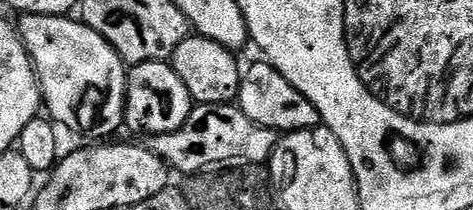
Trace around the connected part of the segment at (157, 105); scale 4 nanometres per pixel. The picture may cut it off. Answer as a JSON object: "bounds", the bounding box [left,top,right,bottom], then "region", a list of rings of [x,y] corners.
{"bounds":[125,61,196,136],"region":[[[169,61],[139,62],[129,67],[126,75],[126,121],[125,129],[139,130],[145,136],[171,134],[176,132],[188,120],[190,111],[196,103],[190,97],[184,80],[176,76]]]}

